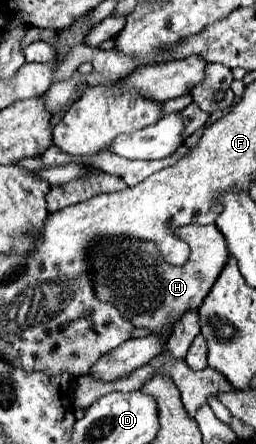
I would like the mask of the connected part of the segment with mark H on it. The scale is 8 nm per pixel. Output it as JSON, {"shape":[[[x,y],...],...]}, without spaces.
{"shape":[[[185,225],[175,235],[191,247],[189,261],[181,267],[165,263],[155,243],[133,237],[99,239],[89,247],[89,273],[97,299],[115,305],[133,327],[145,327],[153,335],[163,335],[163,343],[171,335],[173,323],[185,311],[197,309],[203,303],[229,257],[225,237],[215,225]]]}

